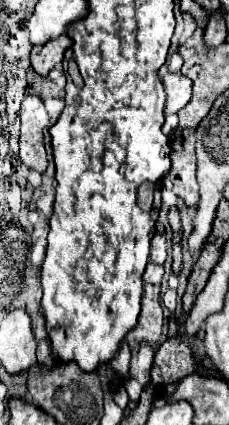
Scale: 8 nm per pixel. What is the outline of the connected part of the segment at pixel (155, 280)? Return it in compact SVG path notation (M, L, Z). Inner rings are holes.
M148 264L146 266L146 272L144 272L144 282L150 282L150 284L156 284L160 286L162 282L162 274L164 274L164 268L162 266L156 266L156 264Z

